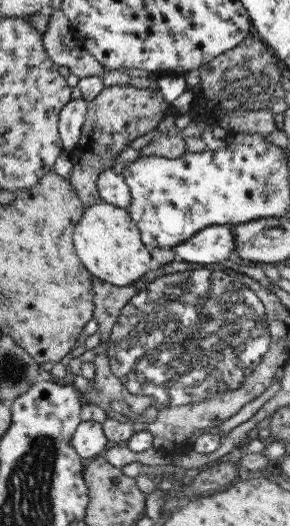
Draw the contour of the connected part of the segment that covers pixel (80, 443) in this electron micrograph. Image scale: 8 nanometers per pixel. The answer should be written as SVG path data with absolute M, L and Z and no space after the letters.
M94 421L80 422L72 436L71 444L82 458L98 457L104 448L109 447L102 424Z

